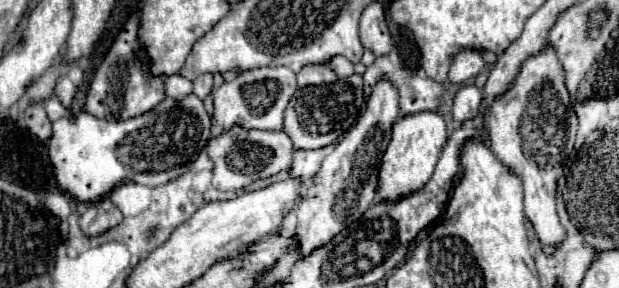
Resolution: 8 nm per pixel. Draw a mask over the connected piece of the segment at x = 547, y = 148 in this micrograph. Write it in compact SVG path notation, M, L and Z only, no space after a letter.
M546 44L542 54L526 58L514 86L494 100L488 110L486 130L490 136L490 148L500 162L512 168L524 184L524 212L534 224L536 236L544 250L550 254L556 244L566 238L566 232L556 214L556 168L560 168L560 148L564 148L564 136L568 126L576 126L576 112L566 88L566 72L558 60L556 50Z

